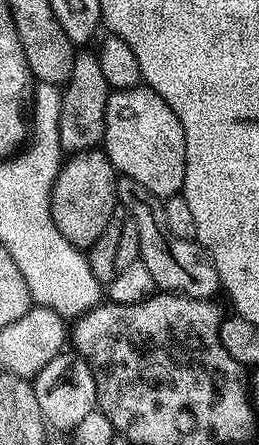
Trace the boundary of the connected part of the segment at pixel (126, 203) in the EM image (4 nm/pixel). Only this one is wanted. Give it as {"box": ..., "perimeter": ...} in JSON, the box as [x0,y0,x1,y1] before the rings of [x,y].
{"box":[118,175,219,300],"perimeter":[[[119,175],[118,203],[126,209],[133,231],[134,228],[138,231],[137,255],[144,262],[144,266],[148,266],[155,285],[161,291],[191,296],[197,300],[211,299],[215,295],[213,292],[219,291],[218,271],[209,255],[195,241],[168,238],[163,197],[152,194],[152,190],[140,186],[140,182]]]}

